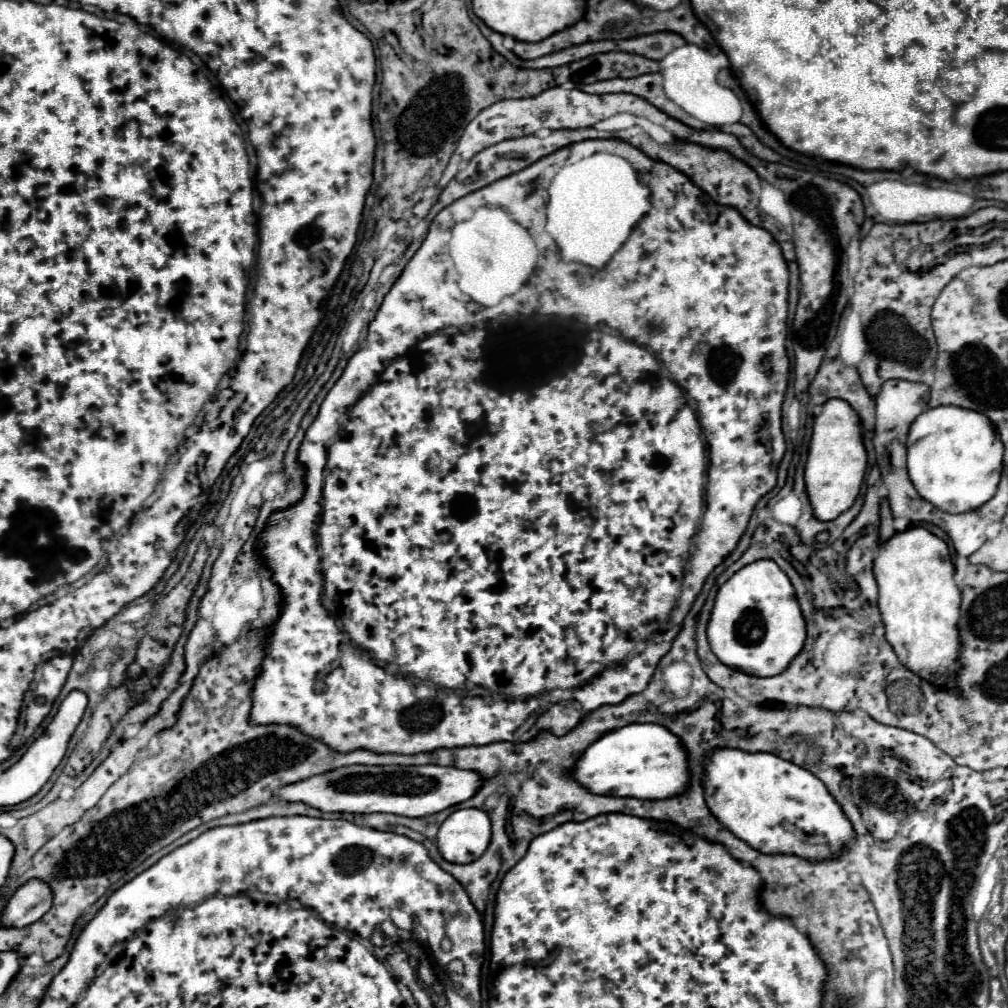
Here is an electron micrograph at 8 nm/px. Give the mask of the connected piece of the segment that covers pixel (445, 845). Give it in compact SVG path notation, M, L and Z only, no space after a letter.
M481 809L453 811L437 833L439 853L449 863L473 863L479 859L491 839L491 823Z

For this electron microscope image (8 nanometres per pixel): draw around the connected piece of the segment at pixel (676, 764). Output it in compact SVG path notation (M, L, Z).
M633 723L603 735L583 753L573 775L591 793L635 799L669 799L689 787L685 743L655 723Z

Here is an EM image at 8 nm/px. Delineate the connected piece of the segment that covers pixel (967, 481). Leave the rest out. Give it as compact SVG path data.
M941 405L921 413L907 437L907 471L917 493L947 513L965 513L987 503L1001 477L1003 443L993 423L963 407Z

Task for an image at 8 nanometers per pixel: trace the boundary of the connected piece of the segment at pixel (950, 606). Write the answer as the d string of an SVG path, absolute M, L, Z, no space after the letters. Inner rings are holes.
M913 525L887 539L879 547L873 563L873 575L879 585L879 611L885 623L887 641L907 669L939 687L953 685L959 651L957 621L961 593L955 585L953 573L955 567L947 543L921 525Z

